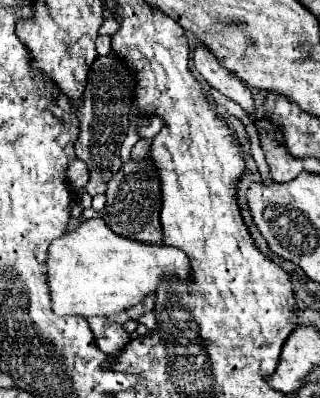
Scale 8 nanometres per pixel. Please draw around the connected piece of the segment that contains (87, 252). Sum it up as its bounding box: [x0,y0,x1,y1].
[48,217,192,317]

